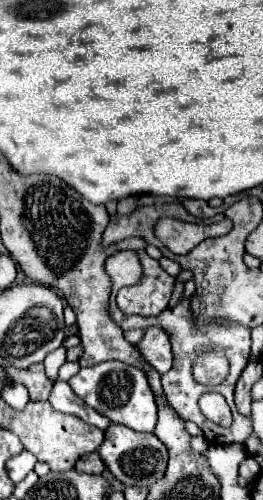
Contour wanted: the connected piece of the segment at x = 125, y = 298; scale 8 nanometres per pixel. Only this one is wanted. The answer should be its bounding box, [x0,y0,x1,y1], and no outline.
[116,250,174,316]

